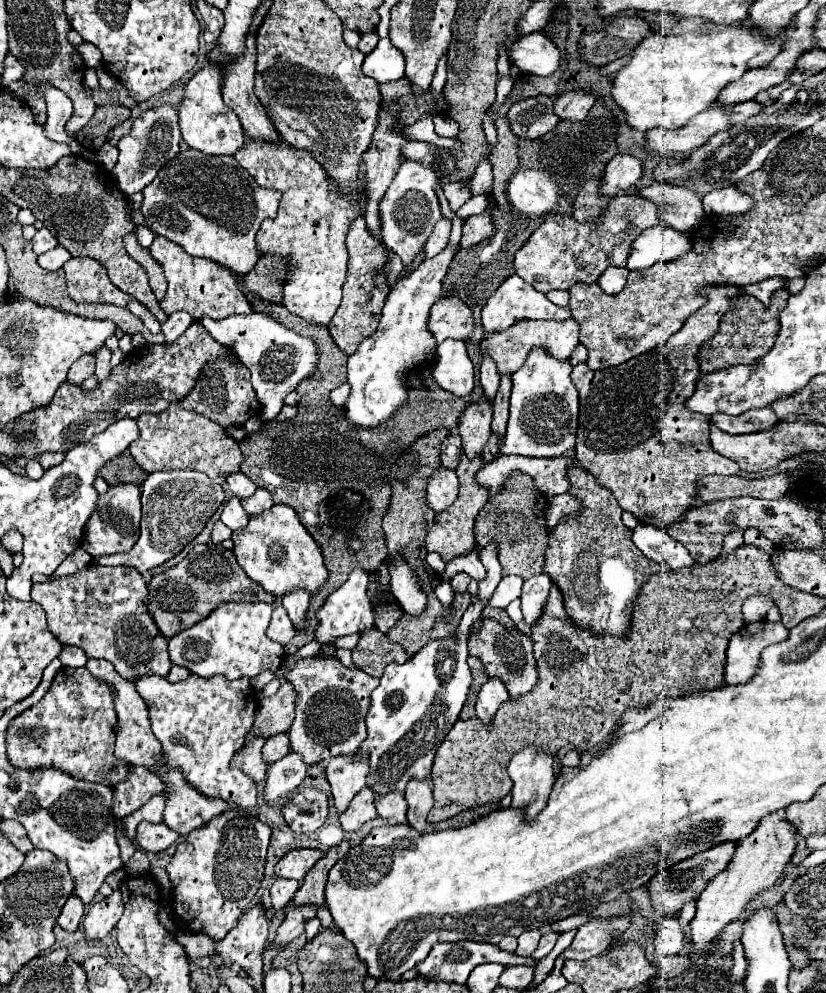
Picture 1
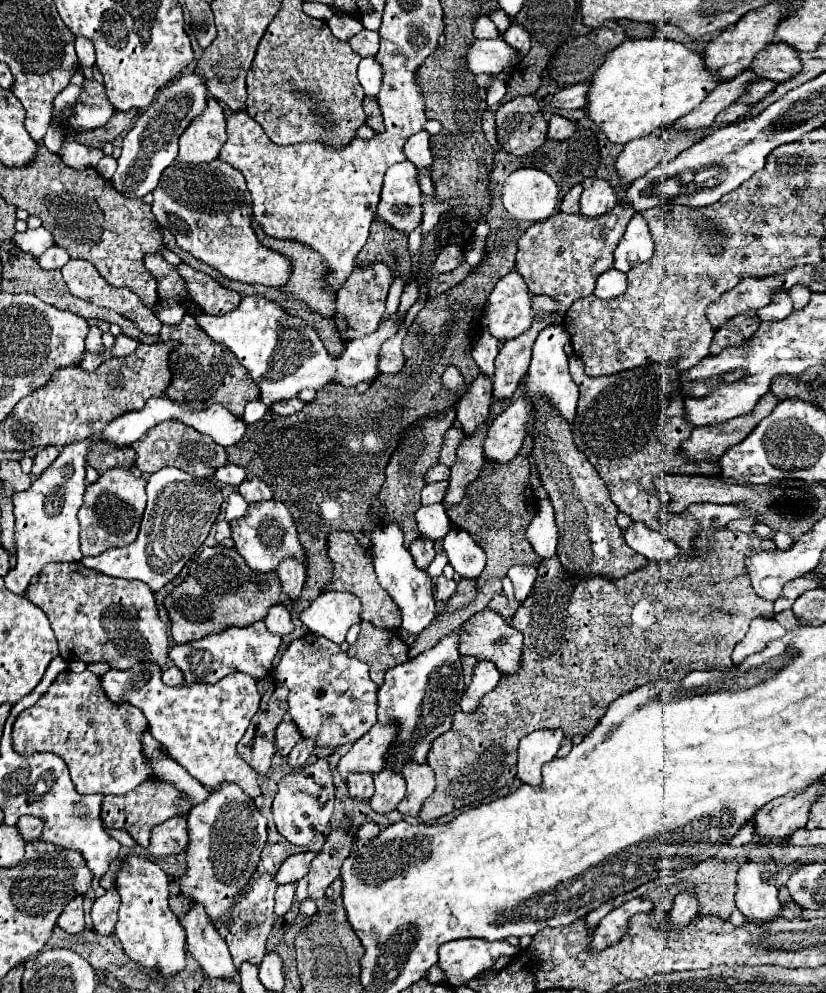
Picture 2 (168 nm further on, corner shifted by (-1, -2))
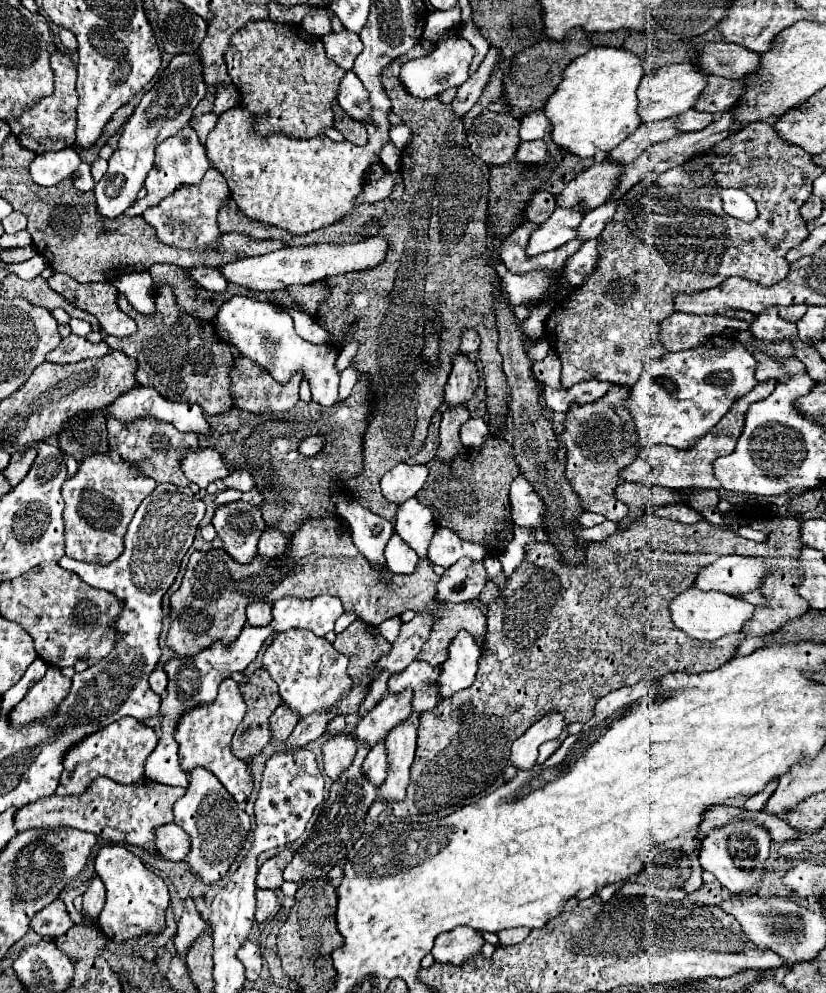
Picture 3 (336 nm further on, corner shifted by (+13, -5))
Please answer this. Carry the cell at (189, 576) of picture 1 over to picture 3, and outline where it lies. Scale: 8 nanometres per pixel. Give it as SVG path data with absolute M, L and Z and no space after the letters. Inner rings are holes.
M308 518L290 538L290 548L278 558L256 558L250 564L240 564L226 554L226 550L194 552L186 566L182 586L170 596L172 626L166 646L178 656L196 656L200 650L210 648L214 642L230 646L242 626L246 624L246 606L250 602L276 602L282 596L316 598L330 594L342 600L346 612L354 612L366 624L380 624L404 610L430 612L434 624L416 660L428 662L432 668L446 660L446 646L458 630L470 630L482 646L486 636L486 616L474 602L446 604L436 600L436 584L440 576L432 570L428 558L420 558L412 574L394 574L388 568L374 568L354 546L350 532L340 520L334 518Z

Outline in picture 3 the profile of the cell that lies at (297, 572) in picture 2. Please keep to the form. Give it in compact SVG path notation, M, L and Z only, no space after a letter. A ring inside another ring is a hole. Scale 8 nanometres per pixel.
M266 526L258 540L258 554L262 554L264 558L276 558L284 550L286 550L286 536L280 530Z

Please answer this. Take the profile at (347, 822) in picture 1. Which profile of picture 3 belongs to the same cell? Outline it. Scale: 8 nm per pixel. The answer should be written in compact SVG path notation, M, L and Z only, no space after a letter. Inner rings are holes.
M340 732L332 736L330 740L324 742L322 746L322 762L324 762L324 772L334 780L338 774L350 766L356 750L356 738L352 732Z

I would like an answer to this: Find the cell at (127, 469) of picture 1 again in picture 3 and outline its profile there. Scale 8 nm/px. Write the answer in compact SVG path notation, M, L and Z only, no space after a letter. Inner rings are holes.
M102 410L80 412L66 422L58 434L58 446L64 454L74 456L78 462L90 454L108 452L106 418Z

